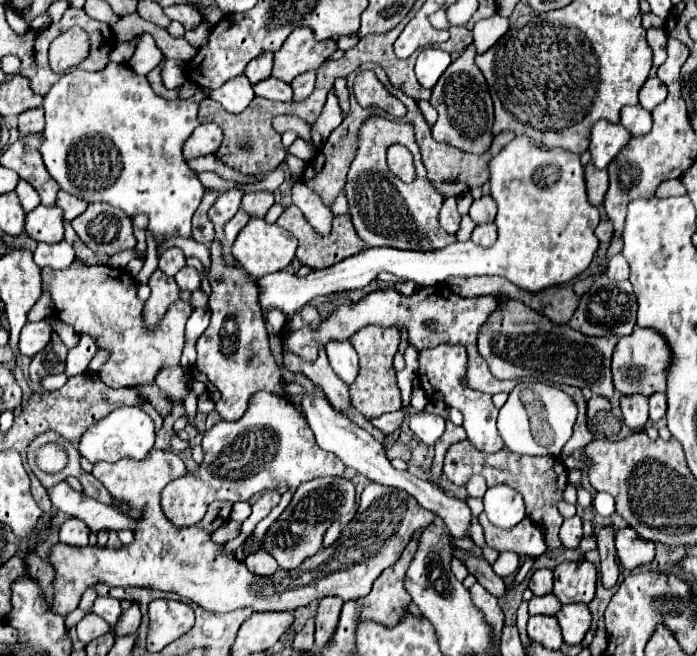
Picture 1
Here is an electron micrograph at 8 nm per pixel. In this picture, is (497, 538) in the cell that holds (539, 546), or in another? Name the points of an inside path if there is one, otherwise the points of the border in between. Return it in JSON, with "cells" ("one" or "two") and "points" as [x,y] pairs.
{"cells":"one","points":[[518,545]]}

